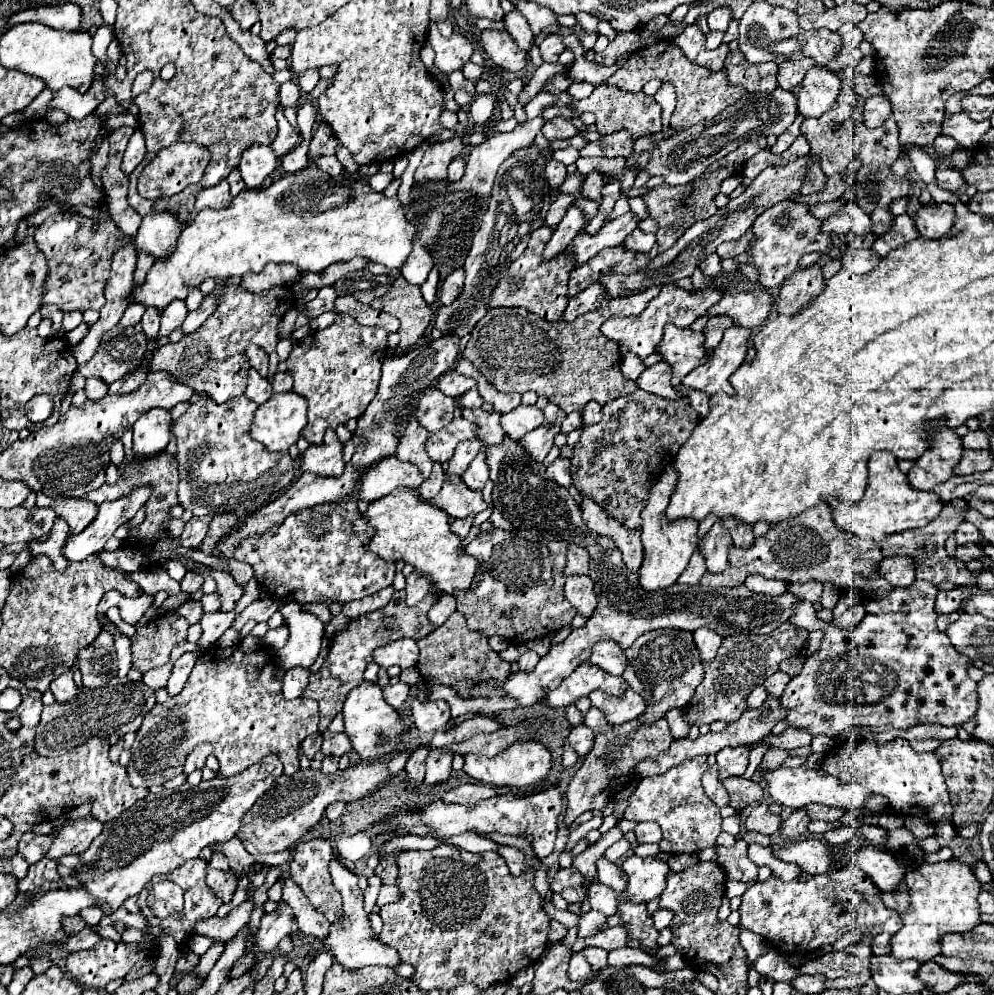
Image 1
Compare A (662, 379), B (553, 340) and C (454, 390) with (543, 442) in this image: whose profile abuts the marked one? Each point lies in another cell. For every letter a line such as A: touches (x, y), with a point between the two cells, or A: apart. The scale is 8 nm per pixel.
A: apart
B: touches (558, 406)
C: apart

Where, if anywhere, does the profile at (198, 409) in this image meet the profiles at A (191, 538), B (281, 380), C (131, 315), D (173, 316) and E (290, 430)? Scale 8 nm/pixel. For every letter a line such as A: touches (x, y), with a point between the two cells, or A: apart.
A: touches (202, 515)
B: apart
C: apart
D: apart
E: touches (257, 440)

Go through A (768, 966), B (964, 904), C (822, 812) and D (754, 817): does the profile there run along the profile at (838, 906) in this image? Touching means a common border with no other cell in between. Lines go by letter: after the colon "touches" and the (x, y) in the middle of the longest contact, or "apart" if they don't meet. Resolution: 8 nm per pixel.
A: touches (779, 950)
B: touches (901, 925)
C: apart
D: apart

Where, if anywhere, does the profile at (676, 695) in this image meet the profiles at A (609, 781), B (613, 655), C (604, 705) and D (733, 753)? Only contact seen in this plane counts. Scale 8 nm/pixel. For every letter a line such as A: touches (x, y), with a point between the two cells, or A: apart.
A: touches (648, 722)
B: touches (626, 657)
C: touches (644, 709)
D: apart

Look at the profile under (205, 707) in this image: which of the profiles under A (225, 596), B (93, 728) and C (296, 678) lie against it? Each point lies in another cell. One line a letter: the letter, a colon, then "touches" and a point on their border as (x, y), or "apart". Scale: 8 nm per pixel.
A: apart
B: touches (144, 715)
C: touches (285, 696)

